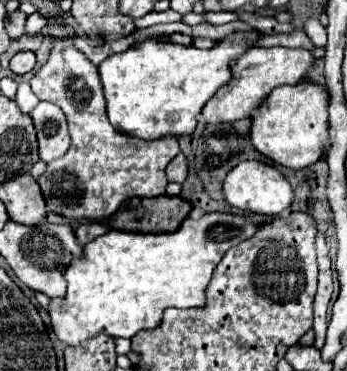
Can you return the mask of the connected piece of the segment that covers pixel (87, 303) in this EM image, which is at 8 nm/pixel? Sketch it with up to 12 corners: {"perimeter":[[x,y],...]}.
{"perimeter":[[210,212],[176,232],[108,230],[48,312],[70,346],[132,338],[204,308],[214,268],[252,238]]}

